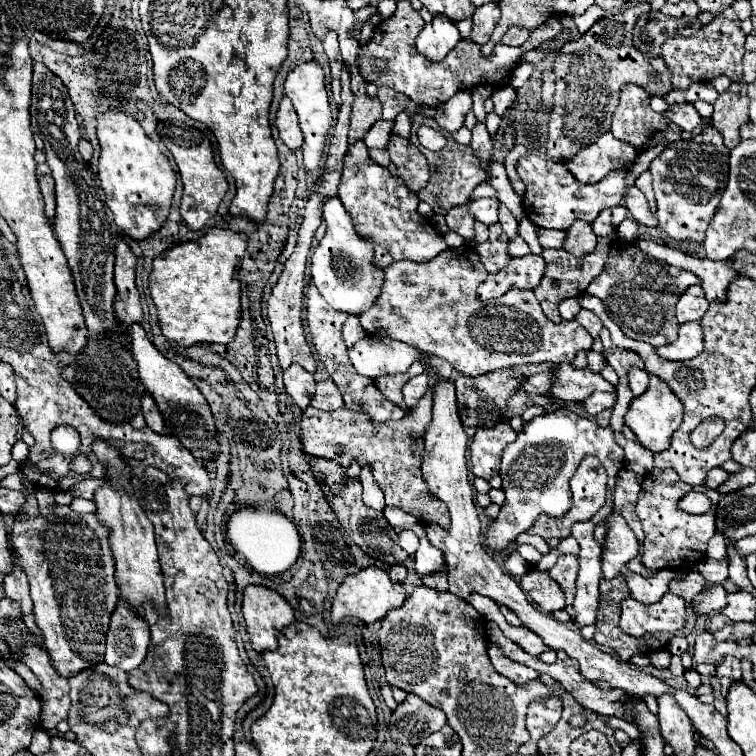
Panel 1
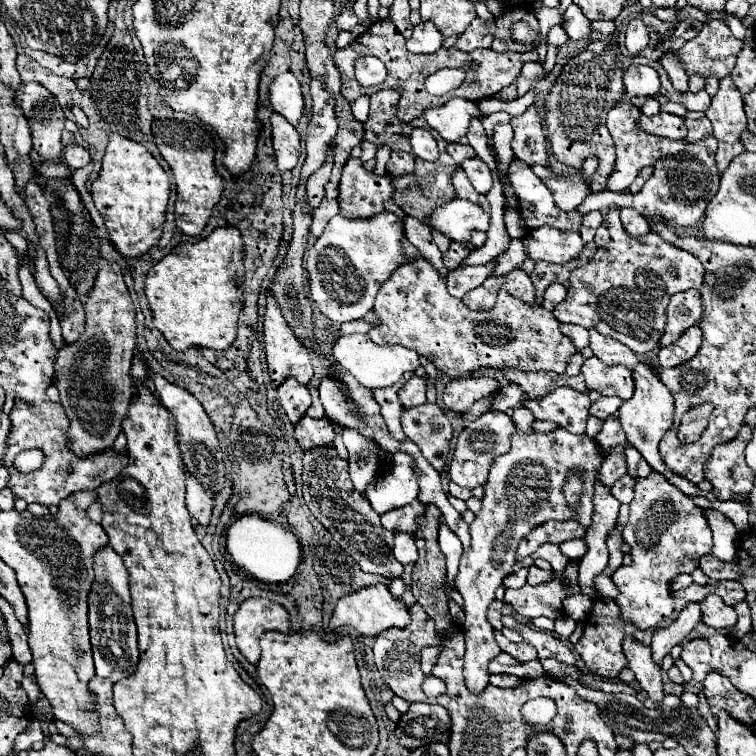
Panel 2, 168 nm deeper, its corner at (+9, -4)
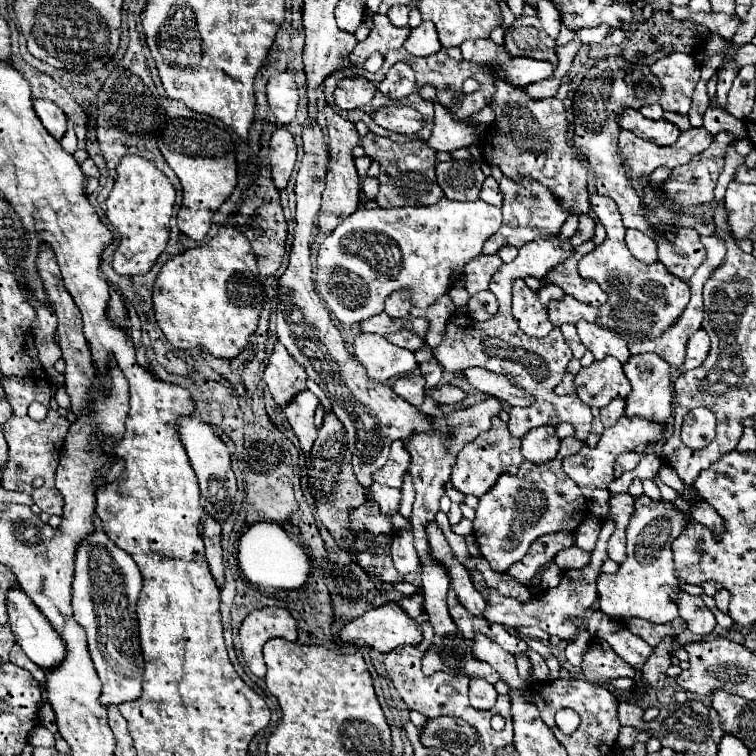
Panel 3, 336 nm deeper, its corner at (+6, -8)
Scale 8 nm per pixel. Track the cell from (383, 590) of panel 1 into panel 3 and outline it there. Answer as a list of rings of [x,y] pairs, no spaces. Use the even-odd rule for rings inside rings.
[[[392,602],[380,608],[372,608],[362,618],[356,618],[350,624],[346,624],[340,632],[340,638],[342,642],[350,642],[350,644],[368,644],[374,650],[380,650],[386,654],[386,652],[392,652],[394,648],[418,646],[422,642],[422,628],[396,602]]]

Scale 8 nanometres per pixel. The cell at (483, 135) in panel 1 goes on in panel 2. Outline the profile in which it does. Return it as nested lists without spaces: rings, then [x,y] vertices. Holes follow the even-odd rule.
[[[479,156],[463,160],[461,168],[465,170],[465,174],[469,176],[471,184],[475,186],[475,190],[479,194],[487,194],[489,192],[489,188],[491,188],[491,172],[489,172],[487,164]]]

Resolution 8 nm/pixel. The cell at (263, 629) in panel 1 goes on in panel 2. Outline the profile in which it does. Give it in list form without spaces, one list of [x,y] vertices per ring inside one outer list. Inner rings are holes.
[[[247,598],[235,612],[235,640],[241,654],[257,664],[261,656],[259,638],[267,630],[289,632],[289,614],[281,604],[267,598]]]

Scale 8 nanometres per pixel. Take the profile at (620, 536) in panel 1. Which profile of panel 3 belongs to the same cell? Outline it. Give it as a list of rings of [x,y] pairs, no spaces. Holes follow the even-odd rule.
[[[622,416],[622,420],[618,420],[616,426],[612,428],[604,428],[596,448],[588,448],[584,446],[578,454],[570,456],[564,460],[564,472],[576,480],[578,488],[582,490],[582,494],[586,496],[586,504],[588,504],[588,510],[602,510],[598,516],[604,518],[606,512],[608,512],[608,498],[610,498],[610,492],[608,492],[608,482],[614,480],[614,472],[612,472],[612,466],[614,466],[614,458],[622,452],[630,452],[634,446],[638,444],[658,444],[664,440],[664,428],[656,422],[650,422],[646,418],[640,418],[640,416],[634,416],[634,418],[628,418],[628,416]]]

